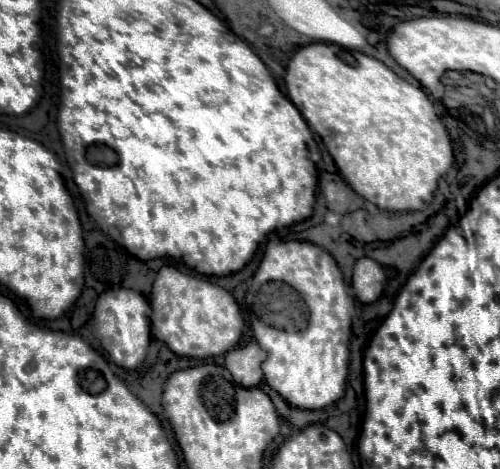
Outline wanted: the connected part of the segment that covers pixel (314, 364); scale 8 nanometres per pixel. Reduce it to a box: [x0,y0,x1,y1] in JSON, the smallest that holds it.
[247,241,353,409]

